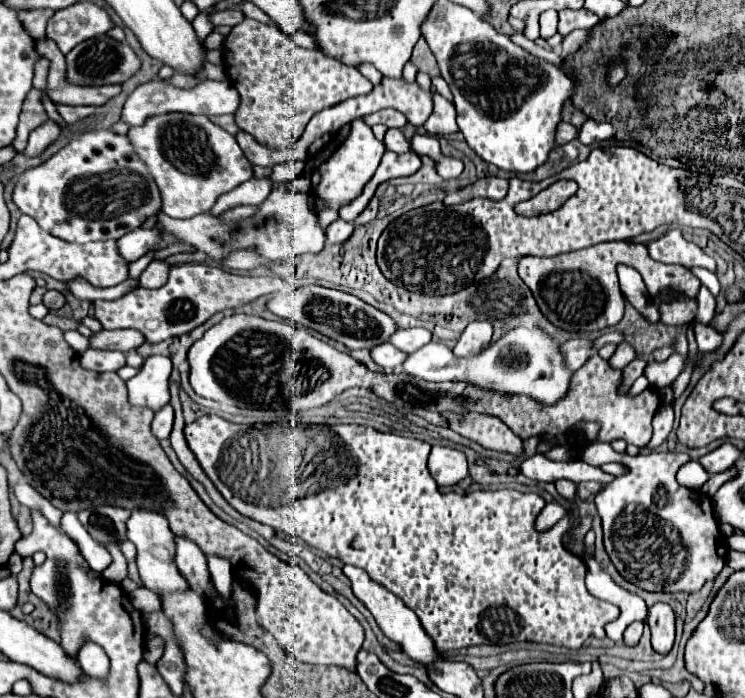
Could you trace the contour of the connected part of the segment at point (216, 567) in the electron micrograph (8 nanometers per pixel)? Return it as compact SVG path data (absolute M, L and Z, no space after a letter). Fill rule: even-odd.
M208 556L208 568L210 568L210 574L212 574L212 580L214 580L218 594L224 600L230 600L234 578L232 578L232 570L230 570L228 560L220 560L218 556Z

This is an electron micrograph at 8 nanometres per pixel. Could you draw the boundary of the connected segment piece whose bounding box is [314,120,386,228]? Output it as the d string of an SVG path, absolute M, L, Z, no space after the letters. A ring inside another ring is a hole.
M354 120L352 132L344 140L344 144L324 164L320 164L316 168L318 186L314 188L314 196L320 198L324 204L324 212L316 212L320 228L328 228L328 224L332 224L336 218L340 218L340 214L338 214L340 208L350 204L354 198L358 198L362 194L362 188L374 176L384 152L386 152L384 144L372 134L370 126L366 126L362 120Z

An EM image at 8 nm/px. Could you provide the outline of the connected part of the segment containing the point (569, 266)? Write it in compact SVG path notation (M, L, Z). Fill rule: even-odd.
M600 242L598 246L558 254L552 258L526 256L518 264L518 274L532 290L542 314L554 326L568 332L598 332L616 326L622 320L624 298L620 298L618 288L618 264L630 264L632 268L636 268L642 274L646 288L650 288L652 296L658 294L658 290L670 286L690 298L696 298L696 292L700 288L700 280L692 276L684 266L650 260L646 246L634 242Z

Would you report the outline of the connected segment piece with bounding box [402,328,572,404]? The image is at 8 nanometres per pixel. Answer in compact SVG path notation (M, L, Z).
M514 328L514 332L508 332L496 344L470 358L458 358L442 342L432 340L430 344L408 354L408 358L402 362L402 372L428 382L460 380L484 388L498 388L502 392L520 392L532 396L534 400L542 400L544 404L554 404L566 396L572 376L572 372L566 372L562 356L558 354L558 340L552 340L540 328Z

